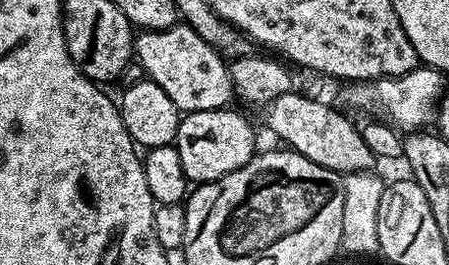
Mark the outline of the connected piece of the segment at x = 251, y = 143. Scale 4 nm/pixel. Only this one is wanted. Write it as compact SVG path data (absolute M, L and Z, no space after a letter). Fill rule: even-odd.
M233 108L189 110L181 117L174 143L189 183L213 182L242 168L258 153L256 130Z

